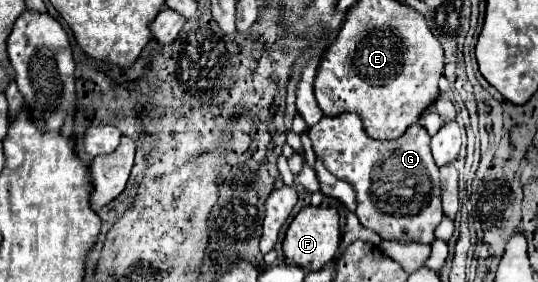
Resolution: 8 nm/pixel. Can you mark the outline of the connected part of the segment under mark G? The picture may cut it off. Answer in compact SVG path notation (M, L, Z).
M353 112L339 116L323 116L309 128L313 150L323 166L339 180L349 182L357 196L359 222L377 232L381 240L395 240L401 244L433 242L433 232L443 218L439 168L433 162L429 148L429 134L419 118L403 136L395 140L371 138L363 122Z

